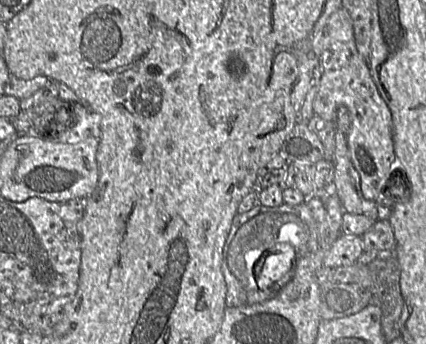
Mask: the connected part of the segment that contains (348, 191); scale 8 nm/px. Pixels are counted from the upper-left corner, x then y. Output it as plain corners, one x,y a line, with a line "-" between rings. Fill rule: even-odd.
339,107
335,121
335,151
332,160
333,180
332,191
339,197
344,210
350,214
363,214
373,218
381,219
379,216
379,205
366,200
360,191
360,178
353,167
346,135
351,123
349,112
346,107

